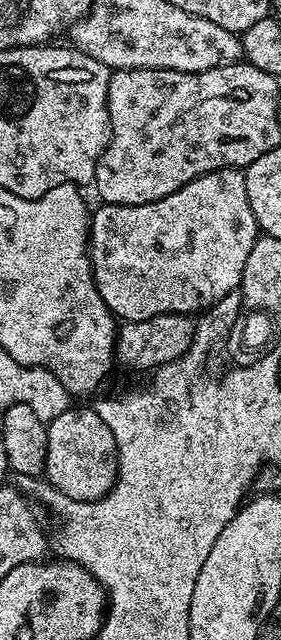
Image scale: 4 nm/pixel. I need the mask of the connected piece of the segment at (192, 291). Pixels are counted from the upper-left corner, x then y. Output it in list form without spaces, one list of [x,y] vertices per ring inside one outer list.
[[[235,167],[233,169],[217,169],[211,173],[206,173],[202,177],[192,179],[192,183],[188,183],[184,187],[180,187],[180,191],[176,191],[172,195],[168,195],[164,199],[156,199],[152,203],[140,203],[139,205],[108,205],[105,203],[99,204],[99,209],[95,208],[92,213],[92,220],[90,223],[90,264],[94,266],[94,282],[100,291],[100,299],[104,299],[104,303],[110,308],[110,312],[114,314],[115,318],[122,321],[139,321],[140,319],[152,319],[156,315],[164,315],[165,313],[184,313],[187,315],[198,315],[198,312],[209,310],[211,307],[223,301],[225,297],[231,296],[241,286],[242,276],[244,275],[244,263],[248,263],[248,255],[252,255],[252,247],[258,242],[260,230],[256,223],[256,215],[252,215],[252,203],[248,203],[248,187],[246,186],[246,174],[241,168]]]

